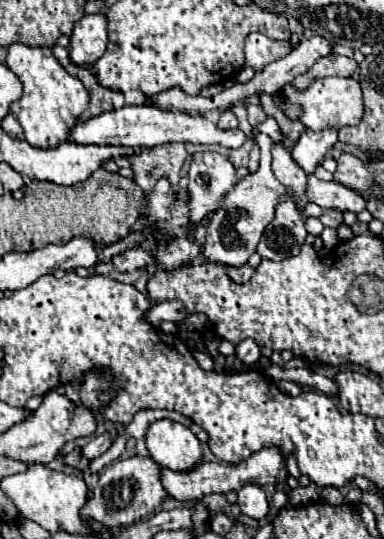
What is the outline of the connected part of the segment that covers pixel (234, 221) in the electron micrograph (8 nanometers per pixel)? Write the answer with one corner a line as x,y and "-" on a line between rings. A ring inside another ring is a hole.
265,133
257,135
257,143
261,147
261,165
257,173
247,175
243,181
237,183
237,187
225,195
221,201
221,207
213,213
209,225
207,225
207,237
203,245
203,255
211,263
221,263
225,267
241,267
247,263
247,259
255,253
257,241
269,221
273,219
275,205
279,199
289,197
287,189
275,179
271,171
271,139

